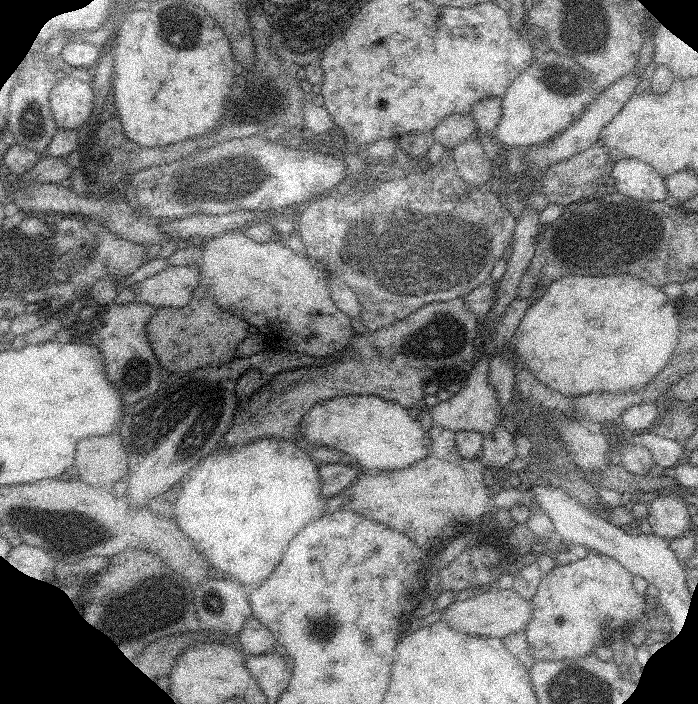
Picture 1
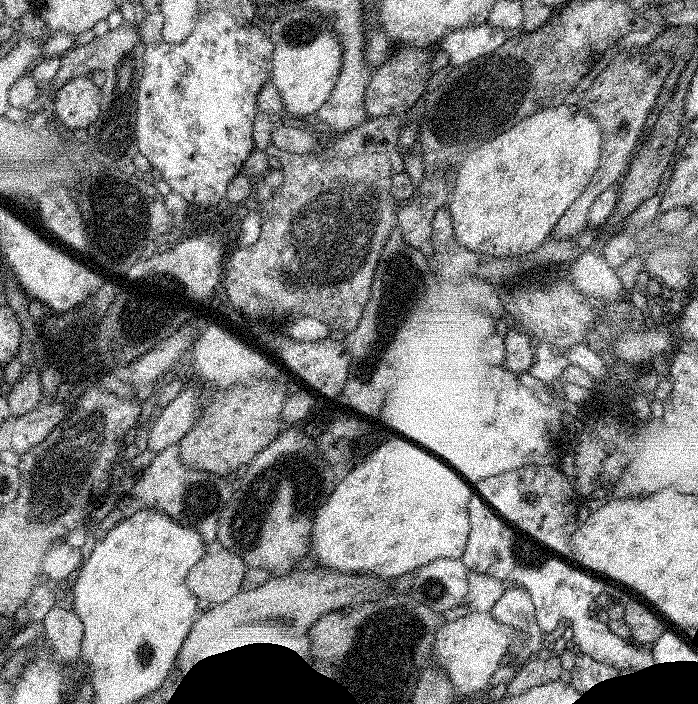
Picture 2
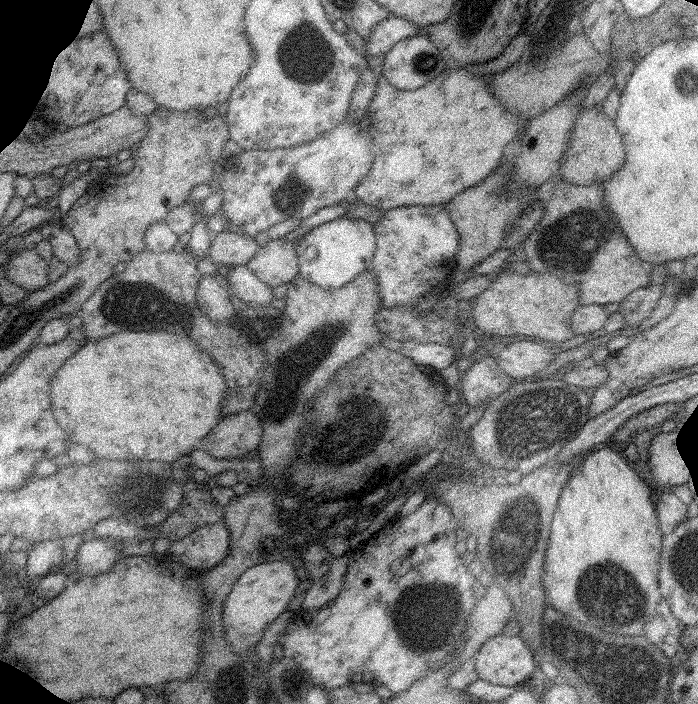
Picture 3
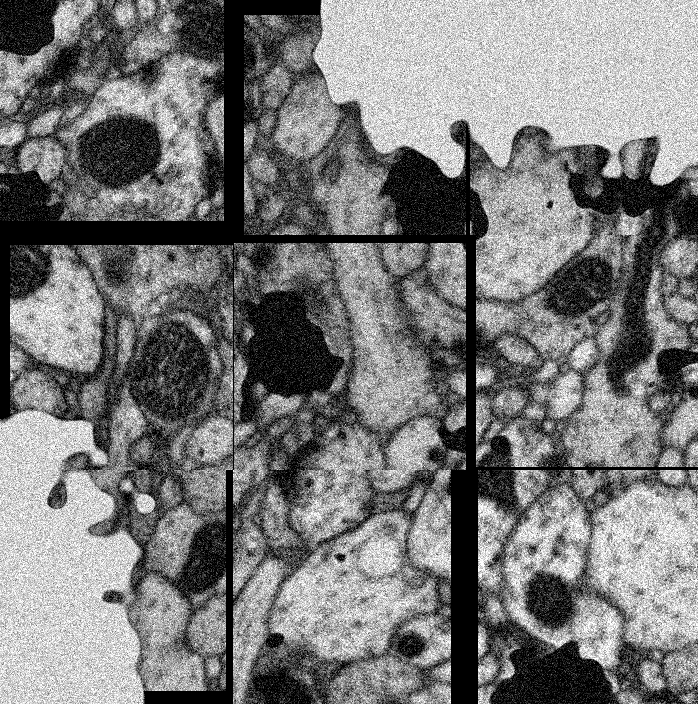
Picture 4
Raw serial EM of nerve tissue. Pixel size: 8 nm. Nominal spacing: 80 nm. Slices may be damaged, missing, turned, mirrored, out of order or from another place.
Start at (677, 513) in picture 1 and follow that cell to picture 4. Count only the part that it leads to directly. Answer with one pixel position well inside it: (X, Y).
(682, 256)

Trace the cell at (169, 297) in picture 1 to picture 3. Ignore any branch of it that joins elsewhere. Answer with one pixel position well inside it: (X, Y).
(589, 319)

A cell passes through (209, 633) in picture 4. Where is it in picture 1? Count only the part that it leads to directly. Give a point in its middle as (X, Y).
(102, 461)

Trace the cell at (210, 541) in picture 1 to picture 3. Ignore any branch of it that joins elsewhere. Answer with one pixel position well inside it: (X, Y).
(435, 139)

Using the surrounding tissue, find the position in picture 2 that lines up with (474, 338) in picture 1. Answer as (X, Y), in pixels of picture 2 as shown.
(429, 262)

